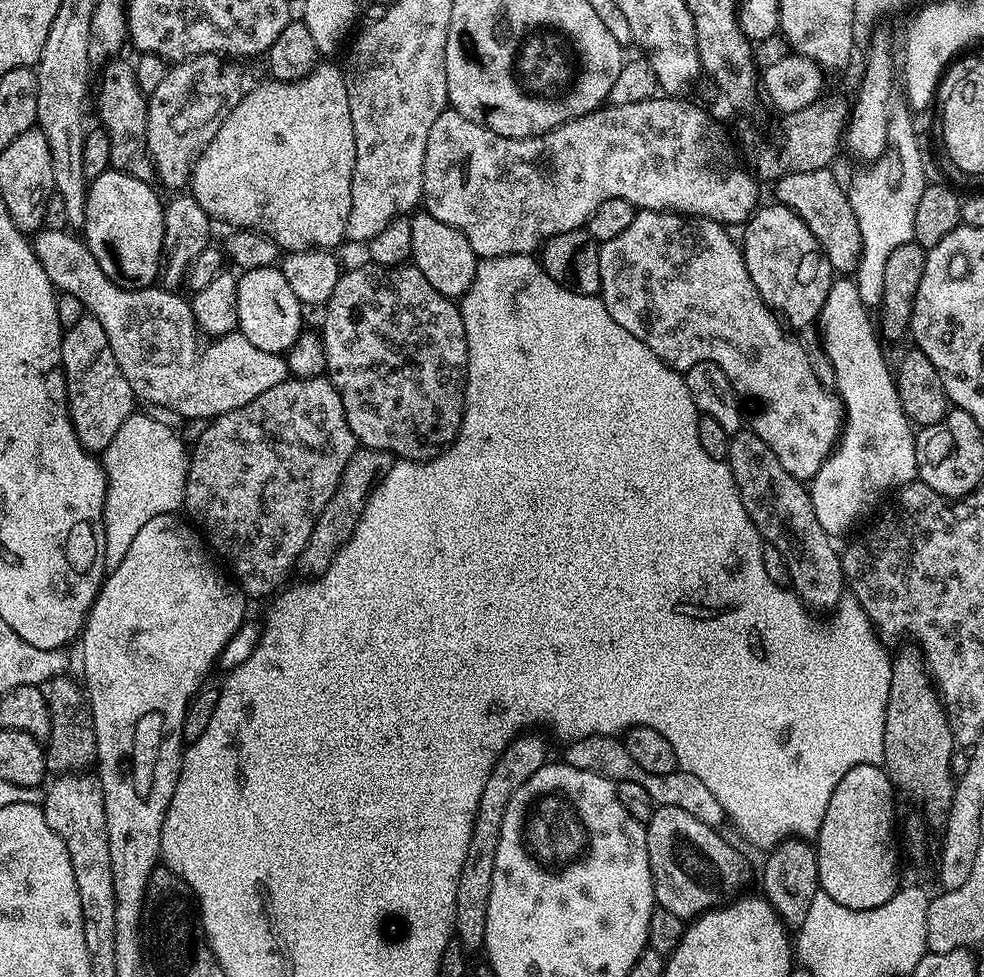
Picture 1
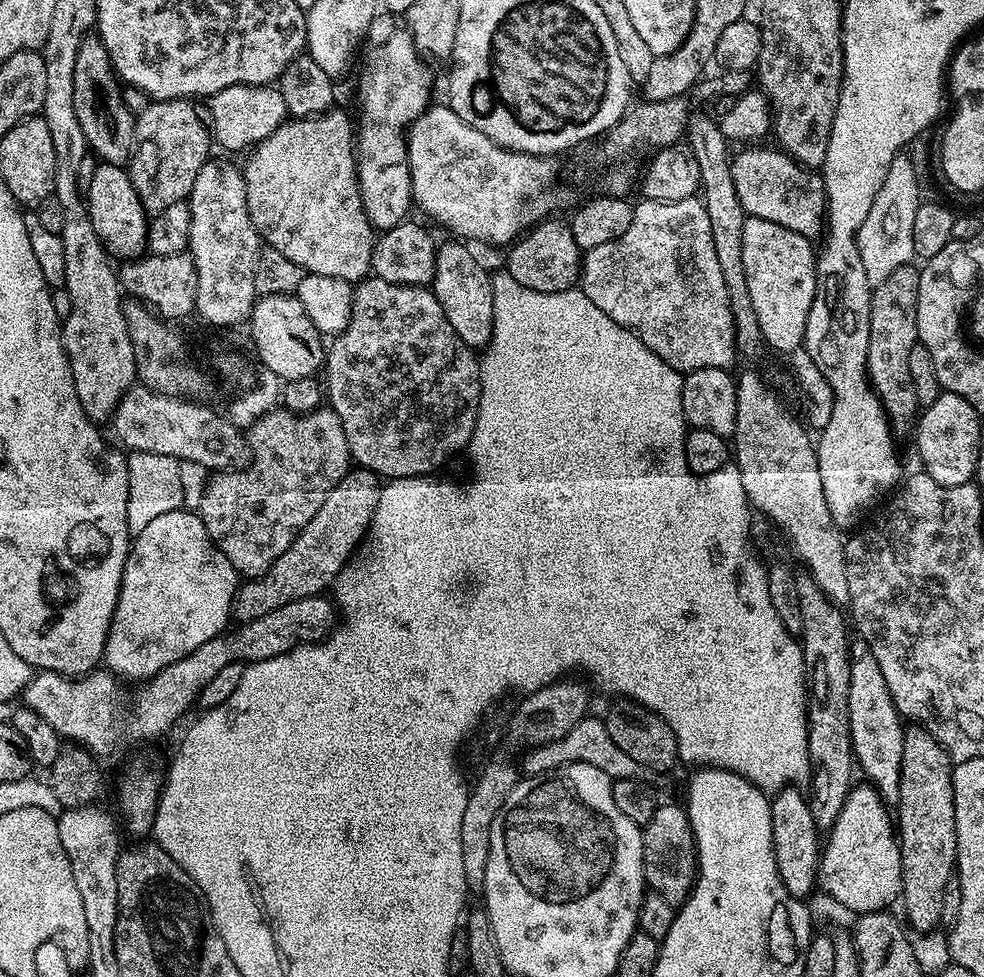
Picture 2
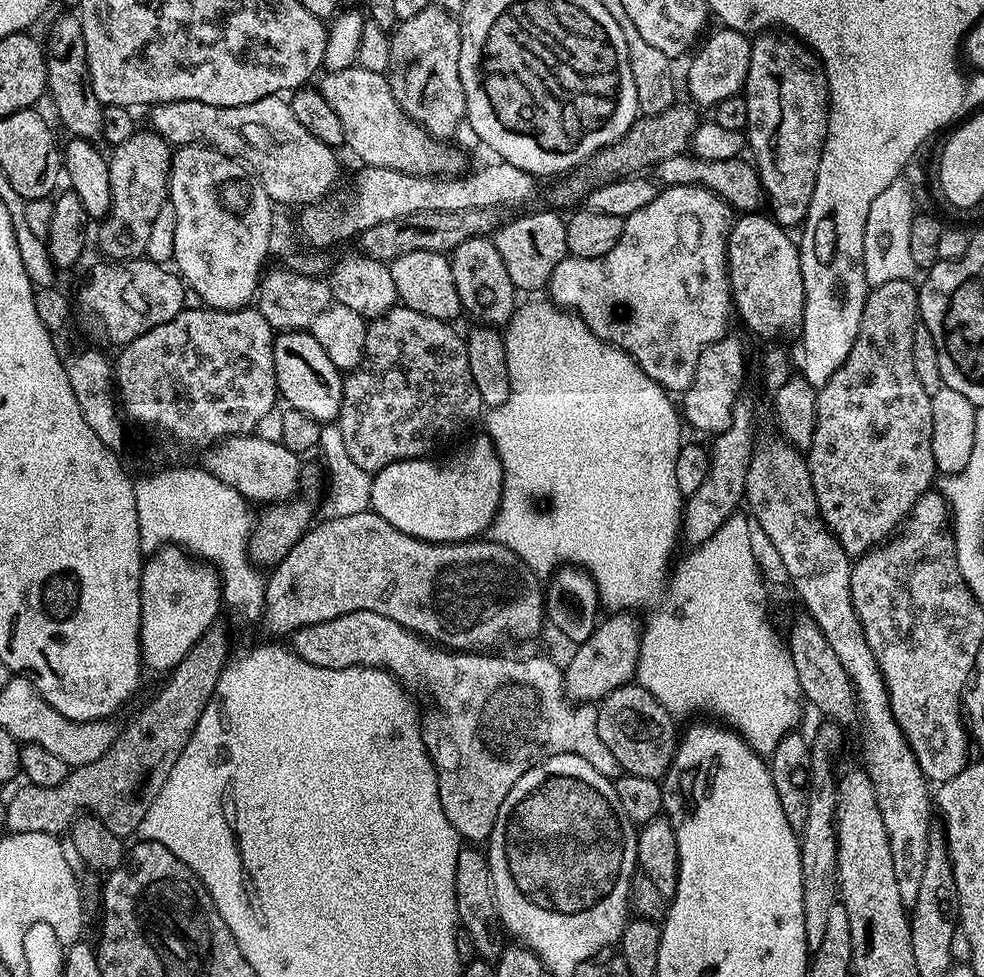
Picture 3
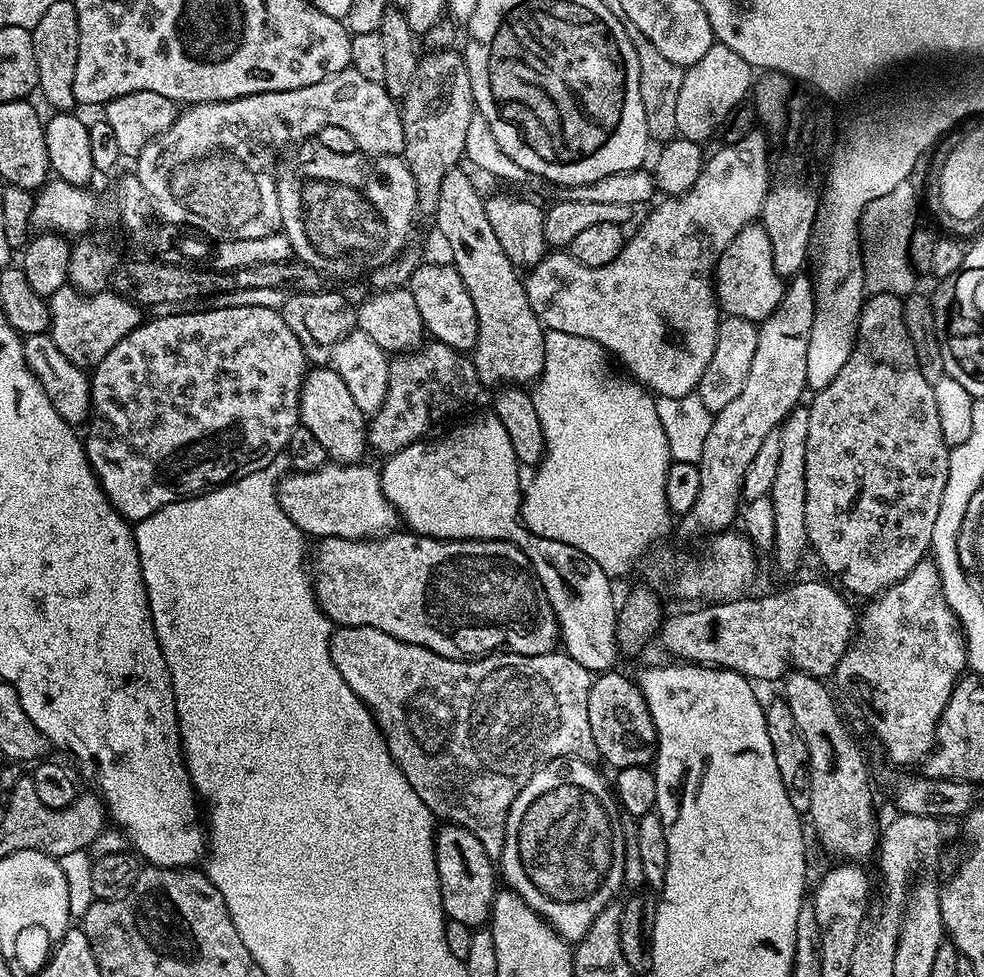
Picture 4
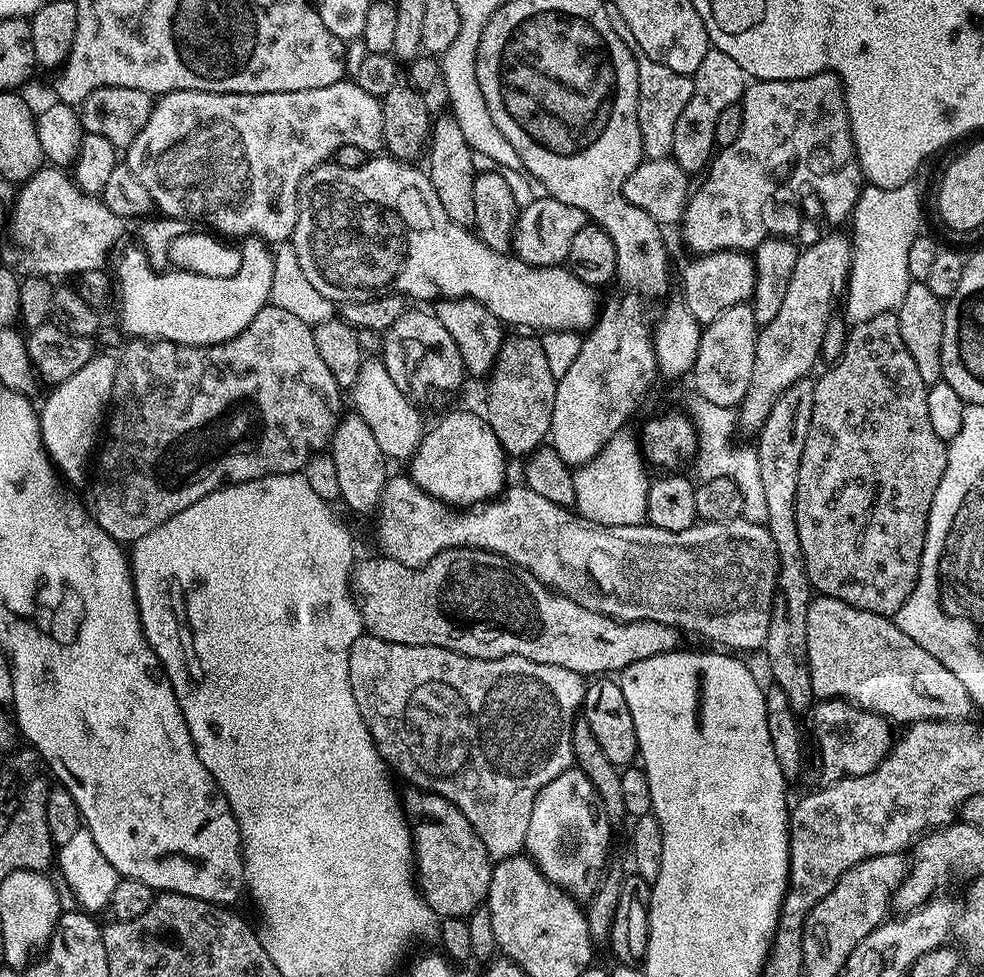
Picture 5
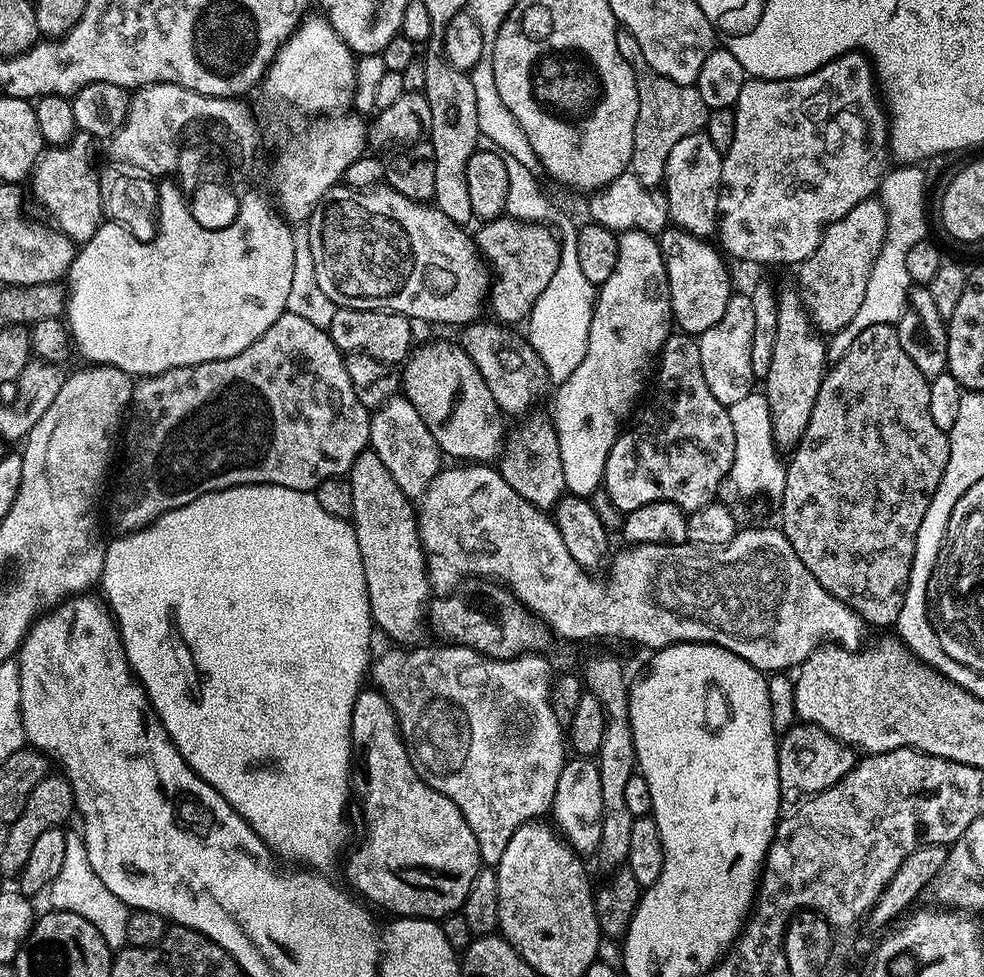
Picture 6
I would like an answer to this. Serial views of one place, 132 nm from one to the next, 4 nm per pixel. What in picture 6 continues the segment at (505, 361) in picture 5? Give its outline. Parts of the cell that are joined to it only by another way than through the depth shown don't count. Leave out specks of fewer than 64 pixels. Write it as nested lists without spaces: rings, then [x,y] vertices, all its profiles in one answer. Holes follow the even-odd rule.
[[[544,416],[521,419],[516,429],[507,433],[498,460],[498,471],[519,496],[524,496],[541,510],[555,509],[561,496],[565,495],[562,450],[558,450],[558,434],[555,423]]]

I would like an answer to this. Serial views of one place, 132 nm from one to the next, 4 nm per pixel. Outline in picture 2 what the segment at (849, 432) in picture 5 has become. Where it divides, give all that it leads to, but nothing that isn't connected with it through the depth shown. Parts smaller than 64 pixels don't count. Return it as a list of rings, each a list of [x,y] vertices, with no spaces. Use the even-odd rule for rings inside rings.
[[[915,263],[898,266],[898,270],[894,270],[886,282],[873,287],[870,302],[868,378],[896,434],[907,428],[909,431],[922,408],[914,378],[910,375],[910,350],[914,350],[918,343],[919,281],[920,268]]]

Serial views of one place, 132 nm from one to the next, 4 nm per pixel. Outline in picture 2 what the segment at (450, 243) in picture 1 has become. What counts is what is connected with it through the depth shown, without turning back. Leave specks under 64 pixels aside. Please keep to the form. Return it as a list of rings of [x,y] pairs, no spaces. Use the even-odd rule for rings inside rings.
[[[452,242],[456,244],[441,243],[436,250],[436,265],[434,266],[434,278],[430,285],[430,291],[438,298],[438,306],[442,306],[442,314],[446,314],[446,322],[454,326],[454,334],[462,338],[462,342],[470,349],[480,350],[487,345],[492,336],[492,323],[494,322],[494,294],[492,293],[492,276],[486,269],[480,268],[476,256],[471,252],[469,245],[464,242]]]

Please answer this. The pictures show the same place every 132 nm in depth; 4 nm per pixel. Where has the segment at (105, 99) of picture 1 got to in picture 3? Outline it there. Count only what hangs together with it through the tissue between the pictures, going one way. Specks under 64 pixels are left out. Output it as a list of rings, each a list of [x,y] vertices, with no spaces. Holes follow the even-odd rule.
[[[79,15],[60,16],[52,24],[52,48],[47,49],[48,90],[52,104],[56,107],[56,116],[60,124],[72,138],[95,141],[102,130],[104,105],[94,98],[90,86],[90,74],[86,60],[86,38],[82,38],[82,26]]]

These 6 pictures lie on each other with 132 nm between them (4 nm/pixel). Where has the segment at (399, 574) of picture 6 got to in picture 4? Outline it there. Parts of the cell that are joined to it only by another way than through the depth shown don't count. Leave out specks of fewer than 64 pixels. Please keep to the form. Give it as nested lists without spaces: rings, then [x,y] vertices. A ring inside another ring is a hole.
[[[312,366],[305,371],[304,385],[300,388],[300,422],[318,438],[329,461],[337,464],[354,464],[365,459],[368,435],[366,413],[358,410],[346,382],[330,366]]]

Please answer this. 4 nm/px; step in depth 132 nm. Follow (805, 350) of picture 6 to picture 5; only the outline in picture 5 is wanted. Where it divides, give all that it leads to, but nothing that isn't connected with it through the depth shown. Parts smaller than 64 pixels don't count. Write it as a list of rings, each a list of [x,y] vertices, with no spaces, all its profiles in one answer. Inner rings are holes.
[[[805,378],[794,382],[770,410],[763,427],[758,430],[760,441],[754,444],[761,463],[763,491],[767,499],[769,520],[767,528],[778,546],[780,577],[776,583],[776,597],[772,603],[770,630],[762,649],[768,655],[775,687],[781,688],[790,698],[793,709],[807,709],[813,703],[812,671],[808,669],[808,606],[814,599],[812,583],[804,568],[804,554],[798,540],[796,499],[798,498],[798,466],[802,466],[802,450],[810,430],[814,410],[814,383]]]

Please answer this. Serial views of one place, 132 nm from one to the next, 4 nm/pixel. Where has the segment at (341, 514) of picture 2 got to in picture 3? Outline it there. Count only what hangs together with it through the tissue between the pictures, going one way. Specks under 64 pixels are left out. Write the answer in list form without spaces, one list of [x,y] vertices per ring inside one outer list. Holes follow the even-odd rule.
[[[217,622],[202,633],[196,646],[189,649],[186,658],[182,658],[182,662],[178,662],[178,666],[167,673],[168,681],[157,690],[156,697],[137,714],[136,720],[119,729],[116,741],[109,746],[106,754],[102,754],[102,758],[97,758],[95,762],[86,762],[86,766],[71,769],[68,777],[53,788],[21,783],[21,788],[12,797],[7,797],[8,809],[3,827],[8,832],[45,832],[59,837],[60,832],[67,833],[73,820],[84,813],[102,821],[110,834],[121,838],[131,837],[142,818],[146,818],[146,810],[150,810],[152,799],[162,790],[166,778],[170,778],[170,770],[174,770],[178,754],[186,750],[186,742],[190,742],[190,734],[194,726],[198,726],[202,710],[206,710],[210,698],[216,692],[216,683],[224,665],[230,659],[228,651],[232,648],[232,640],[222,624]]]

